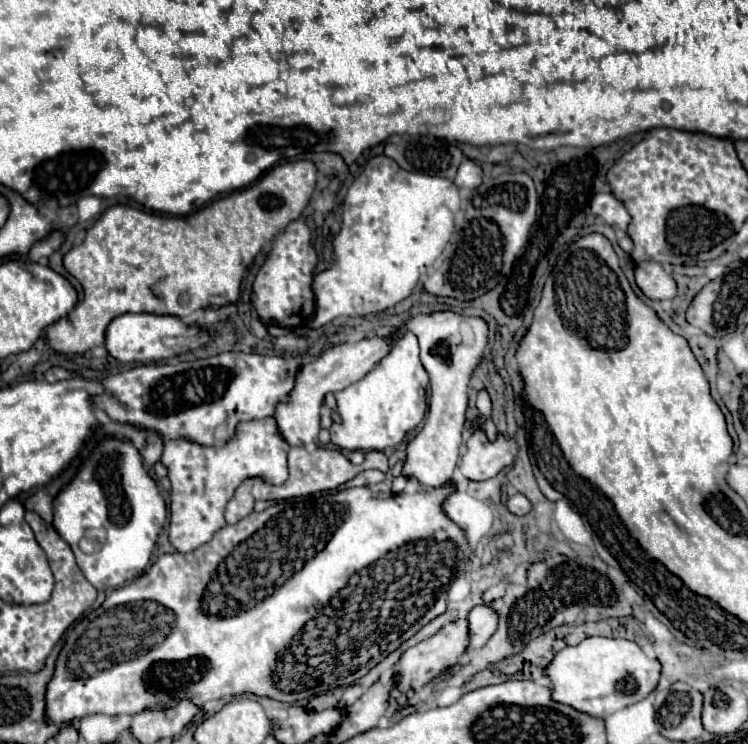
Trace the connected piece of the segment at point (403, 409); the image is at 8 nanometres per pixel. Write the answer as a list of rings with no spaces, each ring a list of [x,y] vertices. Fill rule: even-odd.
[[[414,334],[400,338],[378,368],[366,374],[356,384],[336,392],[340,422],[330,426],[332,444],[340,450],[386,450],[398,446],[404,436],[414,430],[426,414],[428,374],[418,356],[418,340]]]

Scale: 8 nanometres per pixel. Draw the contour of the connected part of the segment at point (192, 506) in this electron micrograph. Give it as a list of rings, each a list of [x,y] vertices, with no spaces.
[[[274,418],[242,422],[242,426],[238,426],[238,436],[222,448],[202,446],[188,438],[168,440],[160,462],[168,468],[168,478],[172,482],[170,544],[178,552],[192,552],[210,542],[214,532],[226,526],[226,502],[244,478],[258,476],[270,484],[282,484],[288,478],[288,450],[290,444],[282,438]]]

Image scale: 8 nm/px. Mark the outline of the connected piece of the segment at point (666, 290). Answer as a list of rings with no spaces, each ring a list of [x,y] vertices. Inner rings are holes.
[[[658,262],[636,264],[636,284],[652,300],[672,300],[676,296],[674,278]]]

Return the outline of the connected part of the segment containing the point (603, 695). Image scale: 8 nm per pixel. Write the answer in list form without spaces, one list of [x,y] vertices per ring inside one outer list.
[[[590,636],[576,646],[554,654],[544,674],[550,680],[552,700],[572,706],[592,718],[606,718],[616,710],[646,698],[660,676],[660,662],[650,660],[636,642],[624,638]]]

